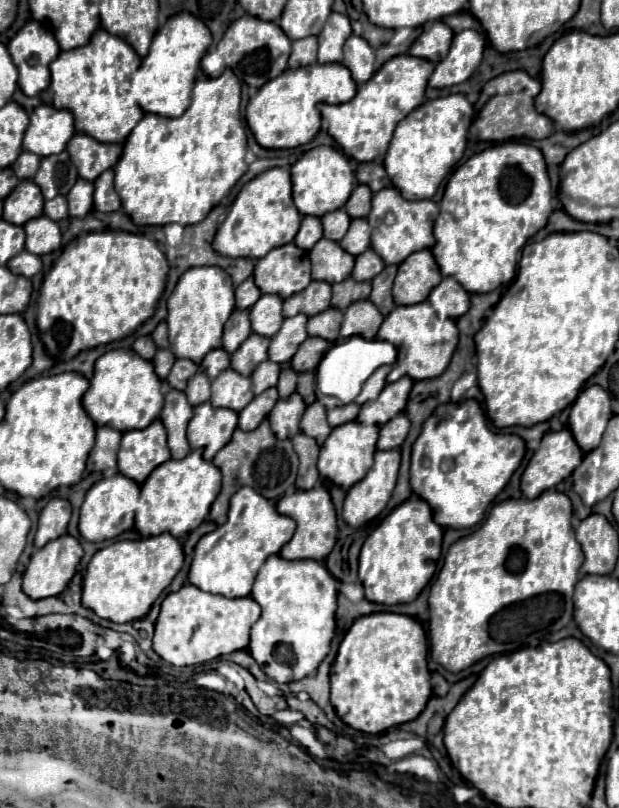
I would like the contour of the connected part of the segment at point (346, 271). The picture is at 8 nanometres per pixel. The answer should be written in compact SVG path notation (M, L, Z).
M321 238L309 252L313 264L313 280L323 280L329 284L343 282L351 276L355 258L345 252L337 242Z

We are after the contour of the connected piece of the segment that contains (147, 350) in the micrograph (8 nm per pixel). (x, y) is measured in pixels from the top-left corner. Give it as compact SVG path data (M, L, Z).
M141 336L141 338L137 338L135 344L133 344L133 350L135 350L141 358L145 358L145 360L153 360L153 354L157 352L151 336Z

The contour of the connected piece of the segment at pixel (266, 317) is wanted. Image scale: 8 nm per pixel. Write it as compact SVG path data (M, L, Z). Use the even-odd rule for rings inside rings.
M263 294L249 310L253 332L271 338L281 328L281 322L283 322L281 306L283 306L283 300L279 296Z

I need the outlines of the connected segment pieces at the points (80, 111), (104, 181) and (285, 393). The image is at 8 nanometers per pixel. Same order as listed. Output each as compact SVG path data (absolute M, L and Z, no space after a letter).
M99 28L89 44L61 52L49 64L53 106L69 110L75 118L75 130L81 134L89 134L99 142L125 142L143 118L143 110L129 92L133 70L139 64L141 58L125 40Z
M105 170L105 174L101 174L101 178L97 178L93 184L95 184L95 200L93 200L95 210L115 212L121 208L121 200L113 188L113 170Z
M283 366L279 382L277 382L279 398L289 398L289 394L293 394L295 388L297 388L297 372L293 372L289 366Z

